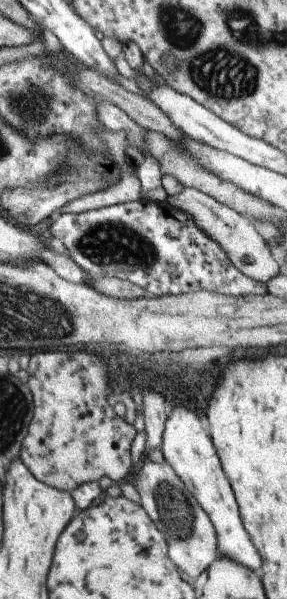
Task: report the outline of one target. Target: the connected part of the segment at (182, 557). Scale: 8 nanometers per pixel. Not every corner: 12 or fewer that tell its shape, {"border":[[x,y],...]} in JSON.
{"border":[[166,460],[137,474],[139,503],[187,579],[219,555],[208,514]]}

